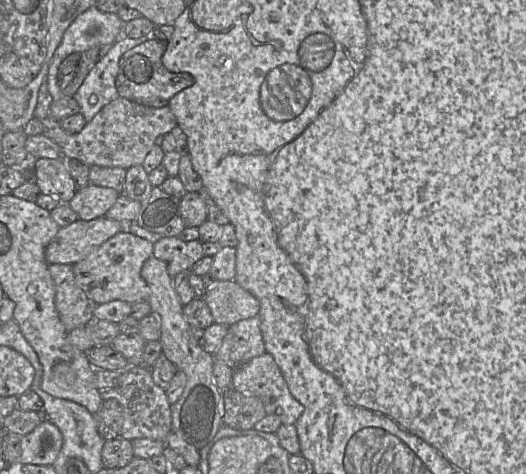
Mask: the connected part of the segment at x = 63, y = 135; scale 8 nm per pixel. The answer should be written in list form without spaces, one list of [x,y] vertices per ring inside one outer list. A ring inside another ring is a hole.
[[[119,96],[103,106],[79,132],[64,131],[59,121],[49,116],[32,118],[22,130],[28,136],[43,135],[53,140],[61,148],[62,158],[74,158],[89,166],[128,169],[142,165],[156,138],[171,132],[177,125],[168,105],[155,108]]]

